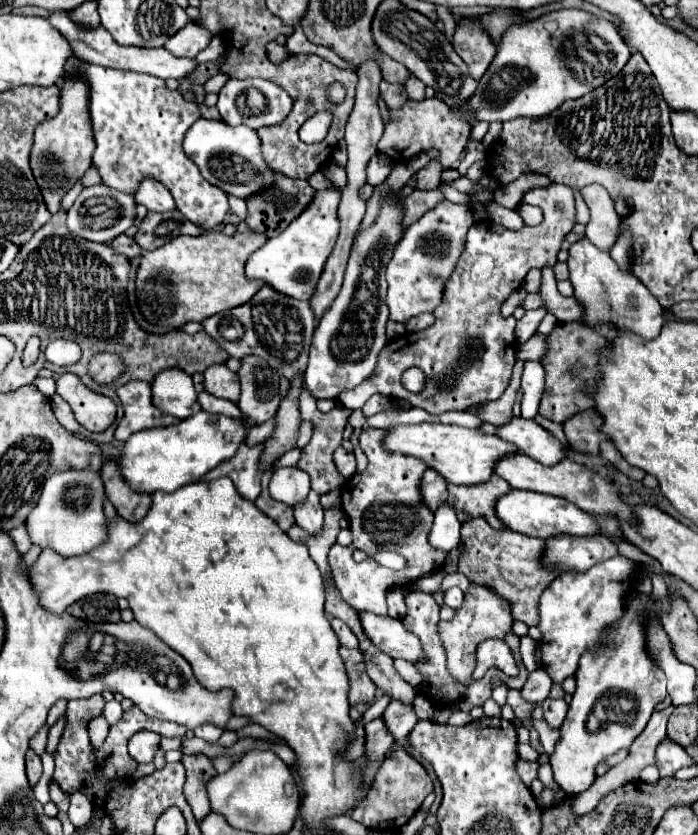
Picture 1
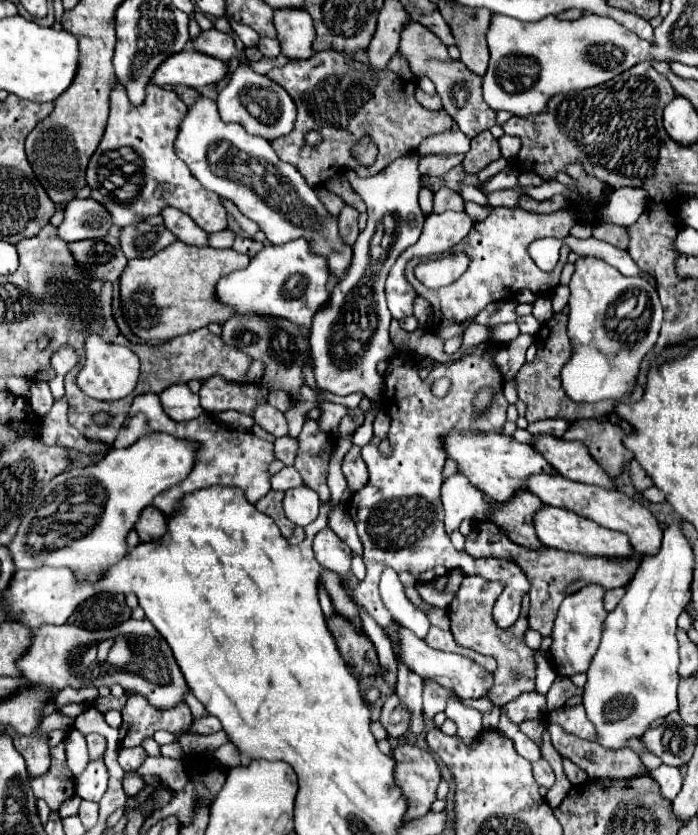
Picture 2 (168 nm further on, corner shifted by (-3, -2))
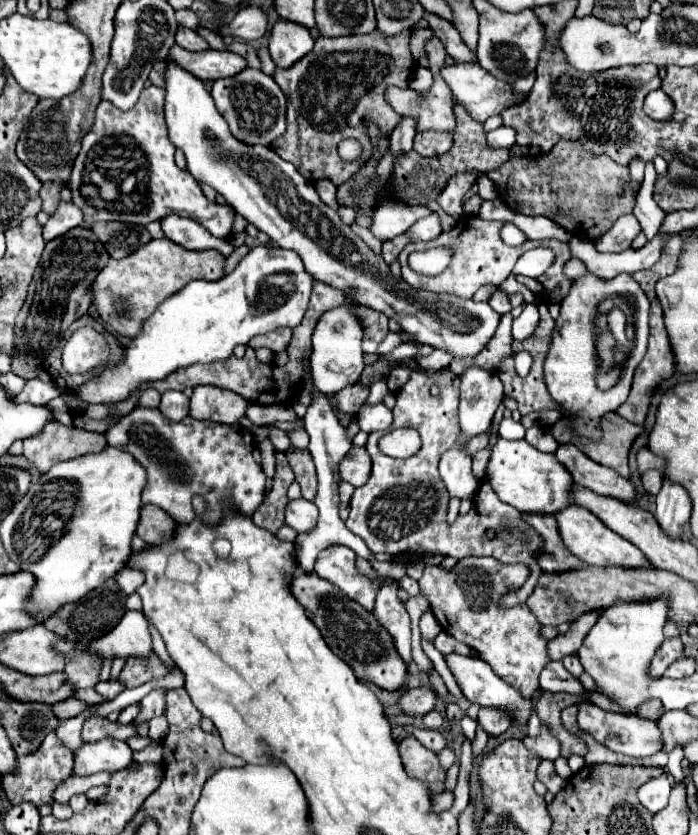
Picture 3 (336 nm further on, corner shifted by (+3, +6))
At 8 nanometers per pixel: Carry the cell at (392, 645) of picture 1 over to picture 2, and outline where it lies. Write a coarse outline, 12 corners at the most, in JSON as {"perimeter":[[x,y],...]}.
{"perimeter":[[398,632],[404,664],[460,698],[488,698],[492,672]]}

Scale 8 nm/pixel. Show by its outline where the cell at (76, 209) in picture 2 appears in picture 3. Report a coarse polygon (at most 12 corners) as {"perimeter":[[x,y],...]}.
{"perimeter":[[60,202],[44,226],[44,240],[84,222],[74,202]]}

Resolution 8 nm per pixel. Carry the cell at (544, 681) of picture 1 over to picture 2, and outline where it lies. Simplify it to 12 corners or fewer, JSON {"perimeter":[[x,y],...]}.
{"perimeter":[[526,692],[508,702],[504,710],[510,722],[542,718],[546,698]]}

